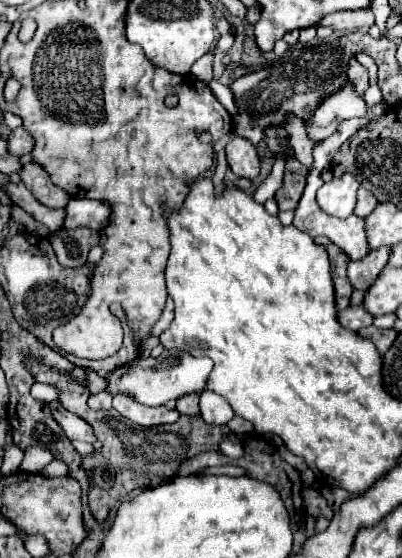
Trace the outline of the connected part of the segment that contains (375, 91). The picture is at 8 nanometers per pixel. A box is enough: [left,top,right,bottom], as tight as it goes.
[364,86,386,108]

